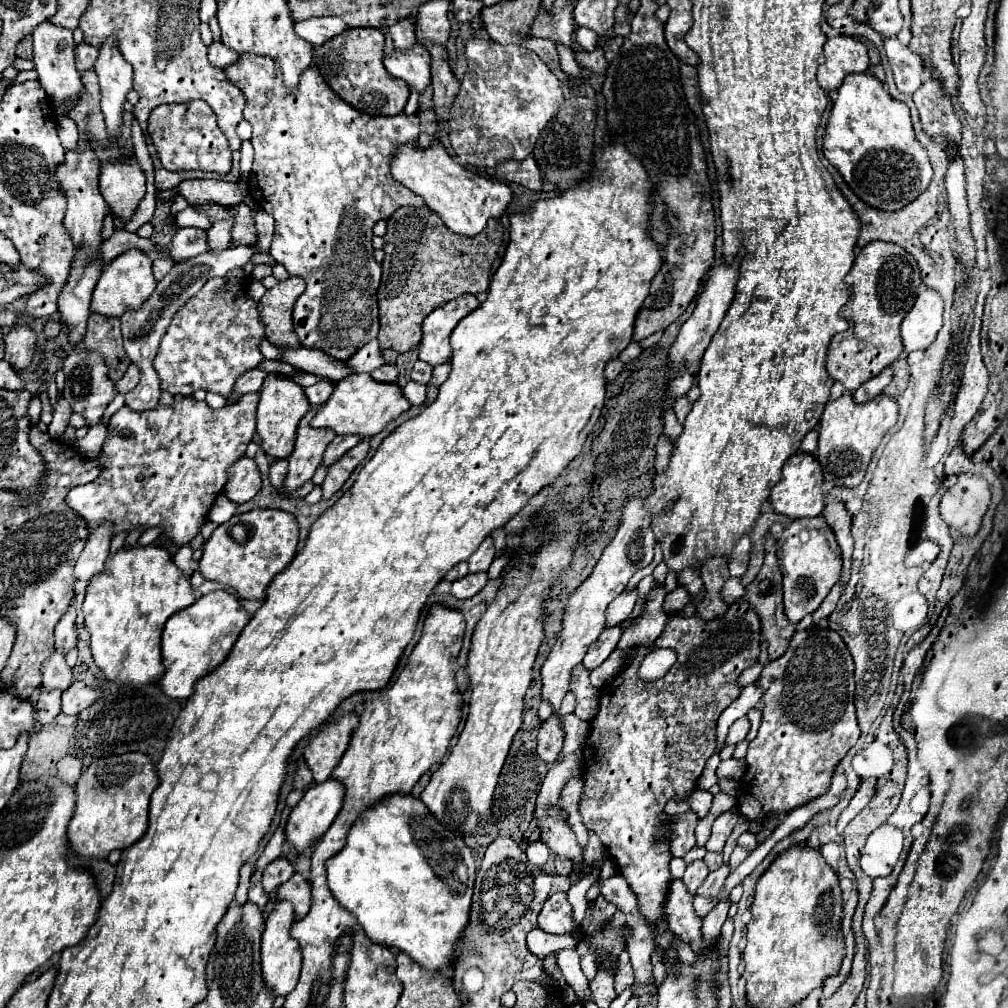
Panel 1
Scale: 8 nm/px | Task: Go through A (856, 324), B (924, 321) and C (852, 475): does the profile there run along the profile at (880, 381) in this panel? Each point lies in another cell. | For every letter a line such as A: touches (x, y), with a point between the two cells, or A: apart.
A: touches (871, 377)
B: apart
C: touches (864, 402)

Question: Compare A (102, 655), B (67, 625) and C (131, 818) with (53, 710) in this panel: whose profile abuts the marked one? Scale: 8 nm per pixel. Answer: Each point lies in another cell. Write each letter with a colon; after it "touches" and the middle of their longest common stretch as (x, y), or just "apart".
A: apart
B: apart
C: apart

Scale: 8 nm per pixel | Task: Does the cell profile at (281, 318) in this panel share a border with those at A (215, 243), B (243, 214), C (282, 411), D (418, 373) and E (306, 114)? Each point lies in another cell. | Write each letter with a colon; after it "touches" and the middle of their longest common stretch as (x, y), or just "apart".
A: apart
B: apart
C: apart
D: apart
E: touches (293, 307)

